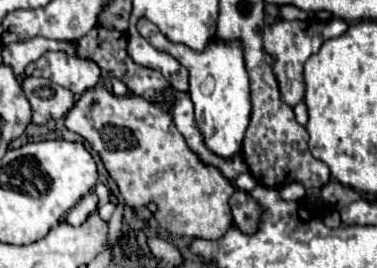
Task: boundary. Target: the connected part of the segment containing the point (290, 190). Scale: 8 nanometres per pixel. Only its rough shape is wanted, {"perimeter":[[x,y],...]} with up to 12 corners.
{"perimeter":[[289,183],[281,189],[285,201],[301,201],[307,193],[303,183]]}

